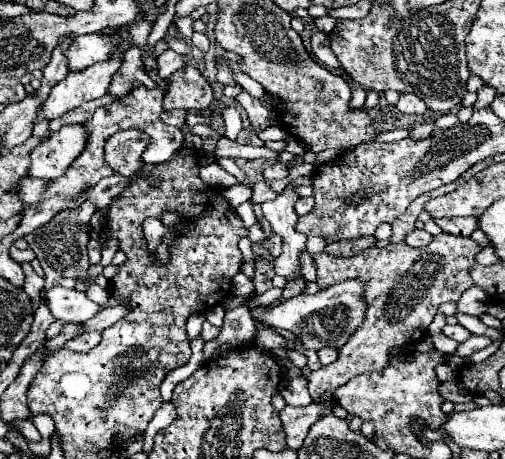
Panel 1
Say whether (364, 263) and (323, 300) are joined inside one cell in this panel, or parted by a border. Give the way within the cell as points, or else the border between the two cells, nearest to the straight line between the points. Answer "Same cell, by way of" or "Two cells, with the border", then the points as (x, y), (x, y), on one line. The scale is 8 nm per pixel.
Two cells, with the border (320, 289), (327, 289), (346, 279), (361, 279), (366, 283), (366, 292), (363, 294), (363, 300), (366, 300), (368, 308), (365, 316)

